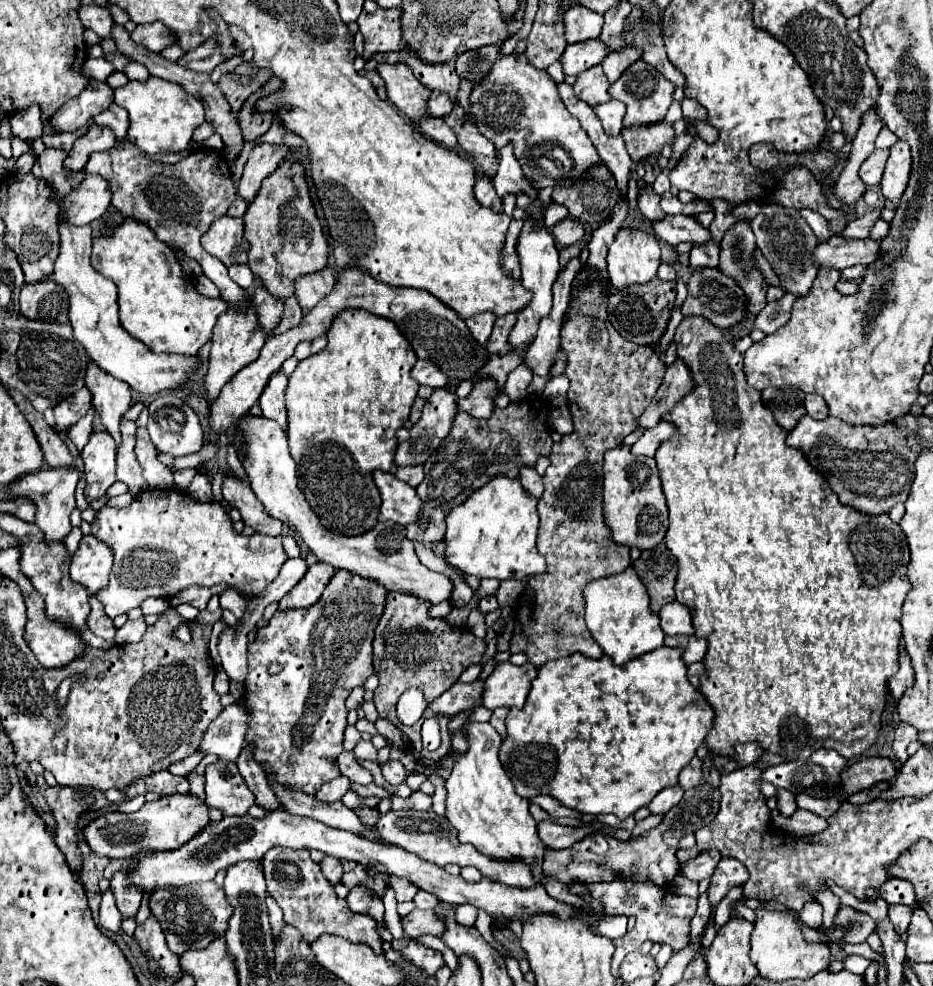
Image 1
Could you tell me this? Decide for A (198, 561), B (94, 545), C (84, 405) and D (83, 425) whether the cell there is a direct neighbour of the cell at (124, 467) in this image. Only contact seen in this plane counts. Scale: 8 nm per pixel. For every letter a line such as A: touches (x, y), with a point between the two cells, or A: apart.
A: touches (141, 491)
B: apart
C: apart
D: apart

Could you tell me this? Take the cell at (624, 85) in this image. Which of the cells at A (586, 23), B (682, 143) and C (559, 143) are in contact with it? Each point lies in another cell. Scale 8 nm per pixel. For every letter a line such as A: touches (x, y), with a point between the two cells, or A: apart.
A: apart
B: apart
C: apart

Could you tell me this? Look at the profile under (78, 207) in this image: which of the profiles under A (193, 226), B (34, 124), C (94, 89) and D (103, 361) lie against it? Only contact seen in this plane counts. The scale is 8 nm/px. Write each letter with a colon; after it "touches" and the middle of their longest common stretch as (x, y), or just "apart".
A: touches (107, 185)
B: apart
C: apart
D: touches (73, 225)

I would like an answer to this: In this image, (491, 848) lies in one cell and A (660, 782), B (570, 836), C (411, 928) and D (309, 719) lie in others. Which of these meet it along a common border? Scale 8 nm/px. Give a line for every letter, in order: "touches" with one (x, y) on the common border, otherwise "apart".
A: touches (508, 775)
B: touches (539, 837)
C: apart
D: apart

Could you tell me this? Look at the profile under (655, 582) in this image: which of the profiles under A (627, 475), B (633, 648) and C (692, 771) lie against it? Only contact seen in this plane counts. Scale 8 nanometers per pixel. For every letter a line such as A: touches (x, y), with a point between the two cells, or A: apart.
A: touches (653, 548)
B: touches (646, 590)
C: apart

